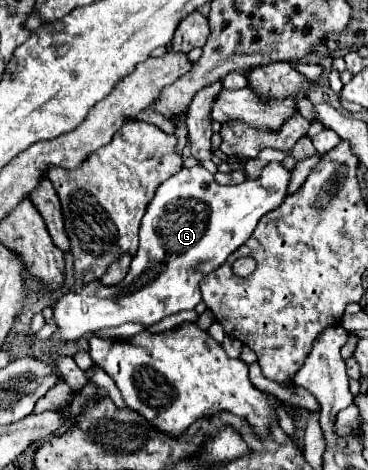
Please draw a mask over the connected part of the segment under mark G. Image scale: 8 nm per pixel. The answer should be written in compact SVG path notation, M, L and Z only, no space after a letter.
M271 161L263 167L261 175L257 179L247 179L241 185L235 187L221 187L215 183L213 175L197 167L183 167L177 175L161 183L157 189L153 201L147 207L147 213L141 221L139 229L139 249L133 257L131 269L127 277L113 287L101 287L99 281L93 281L85 285L81 293L65 293L53 307L55 321L57 321L57 333L51 337L53 341L77 341L83 335L103 329L103 327L117 327L123 323L141 323L145 327L159 323L163 317L179 313L183 309L195 309L195 305L201 301L199 281L213 269L225 263L225 259L241 247L257 227L259 219L277 209L283 199L287 197L287 187L291 181L291 171L281 161Z

